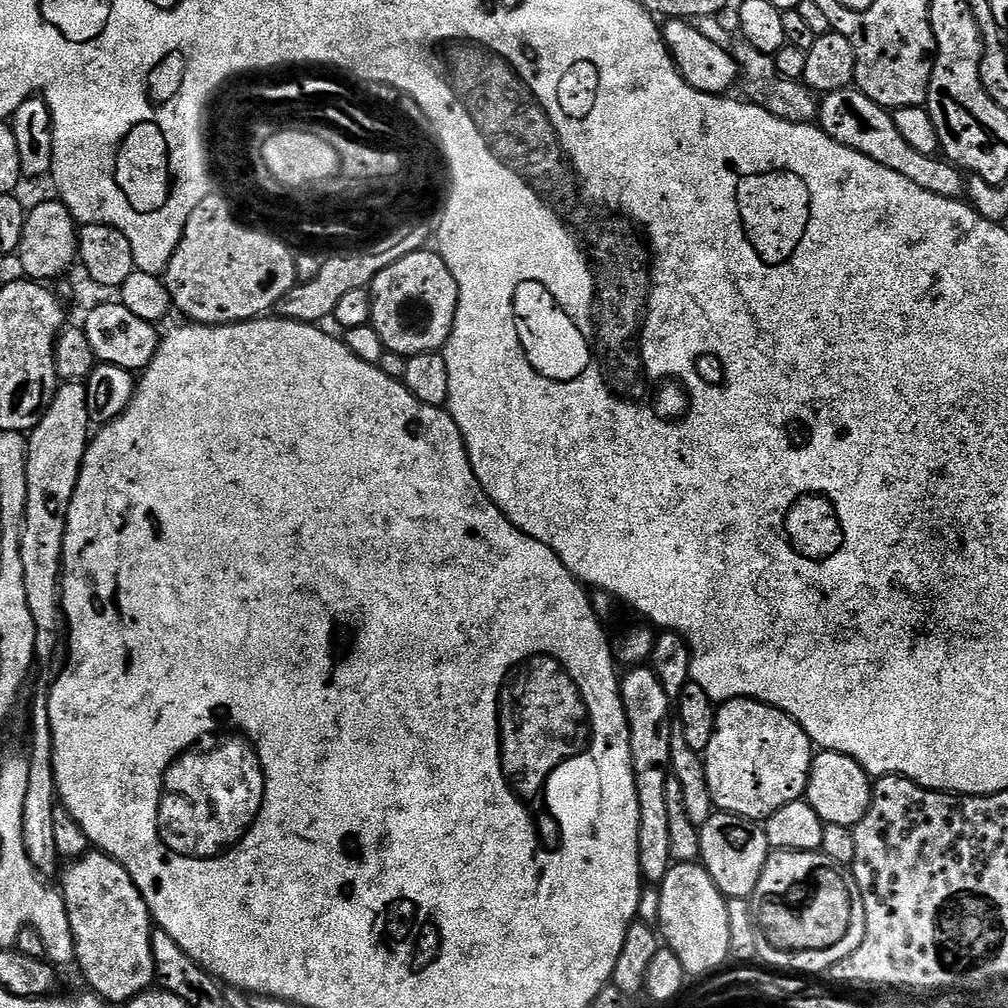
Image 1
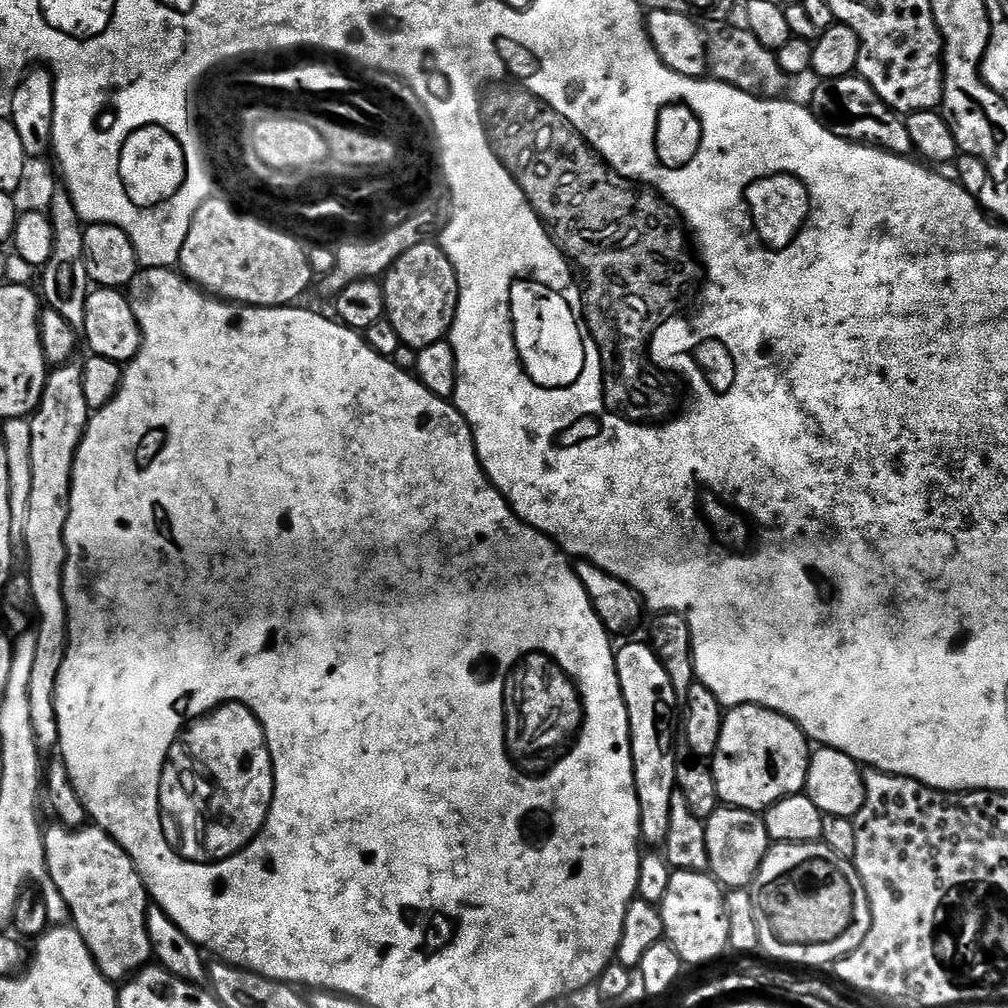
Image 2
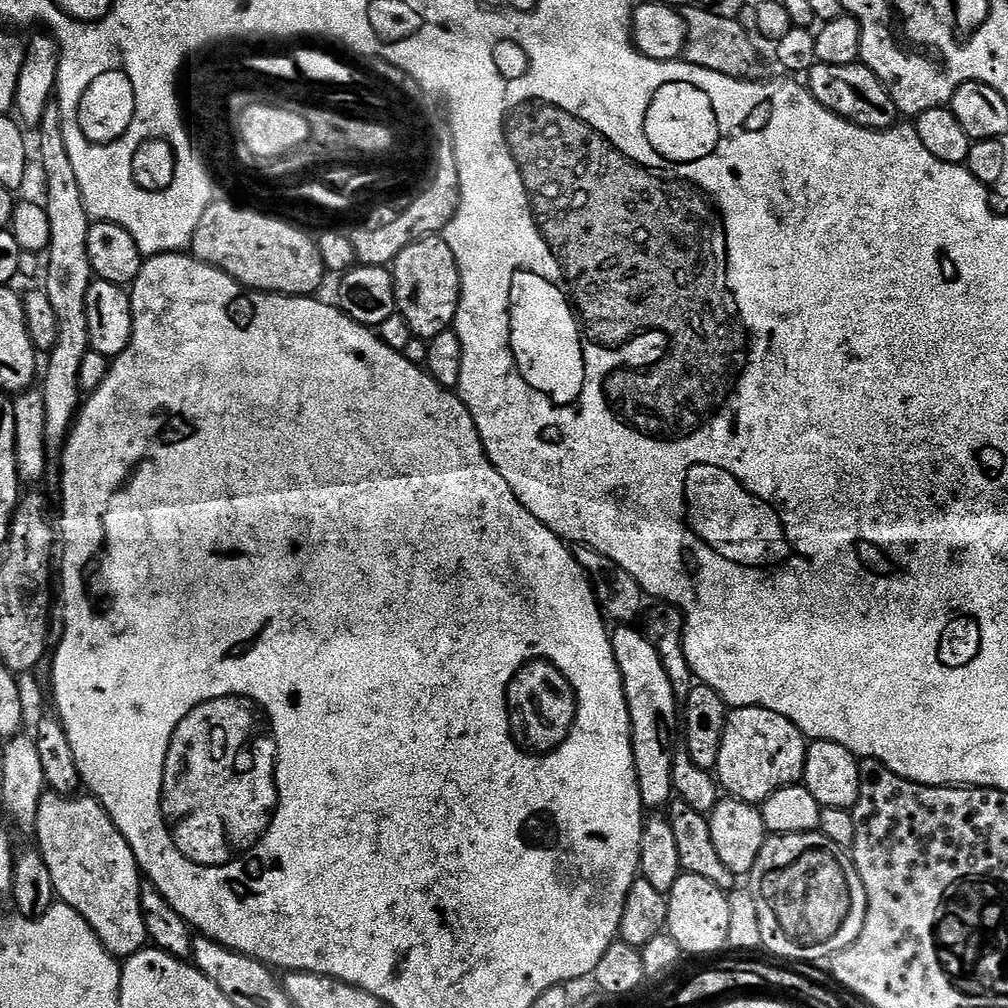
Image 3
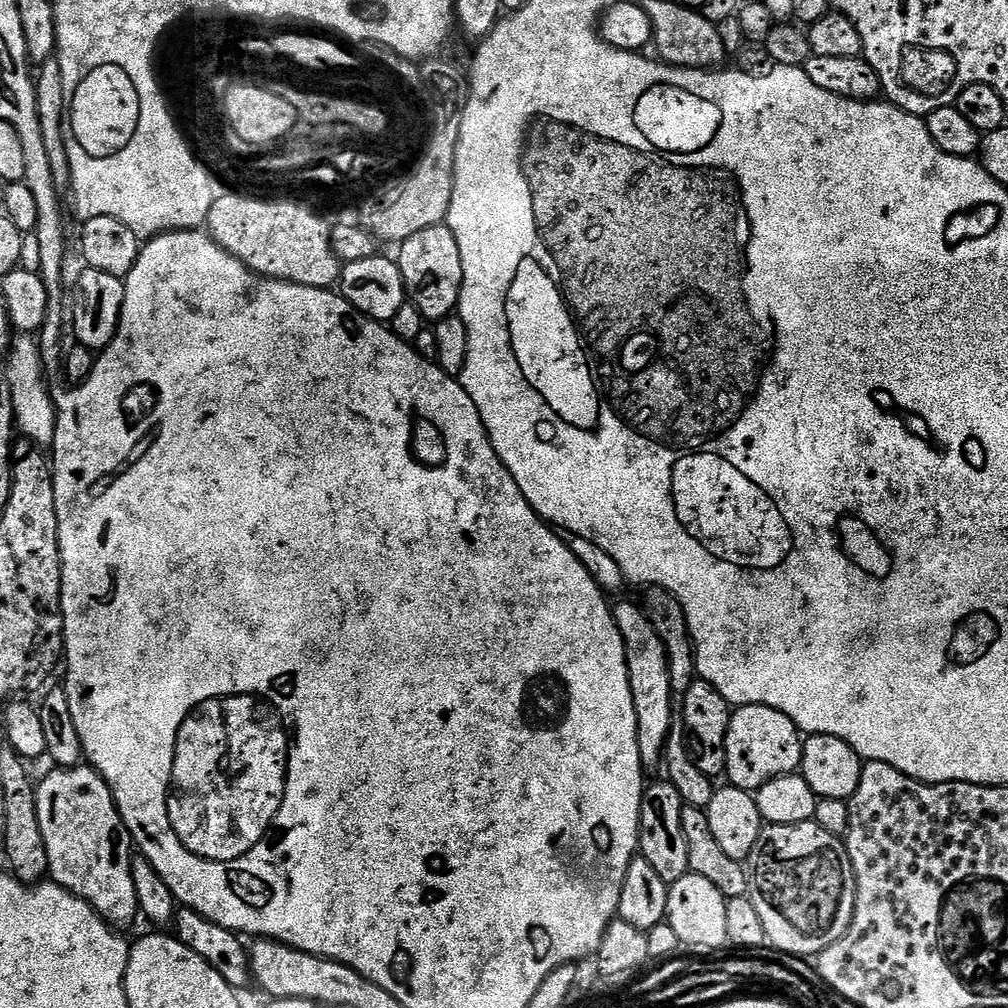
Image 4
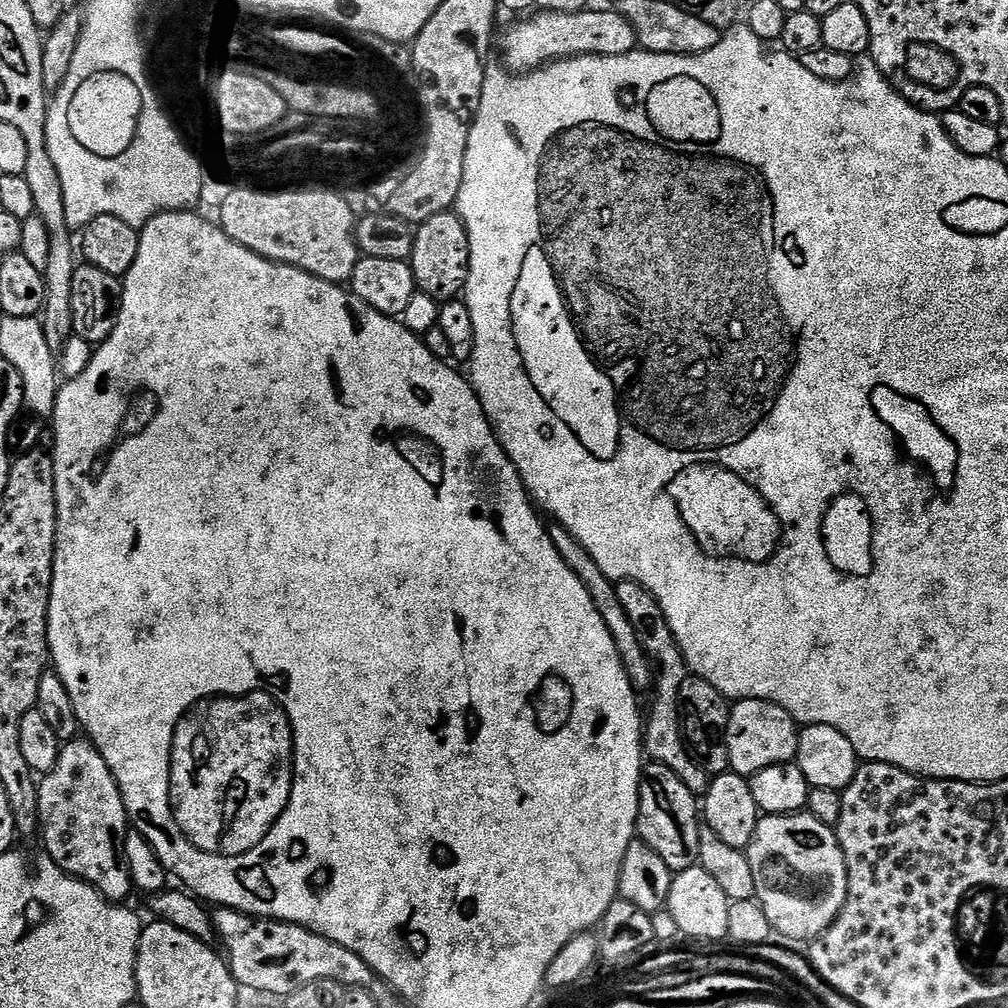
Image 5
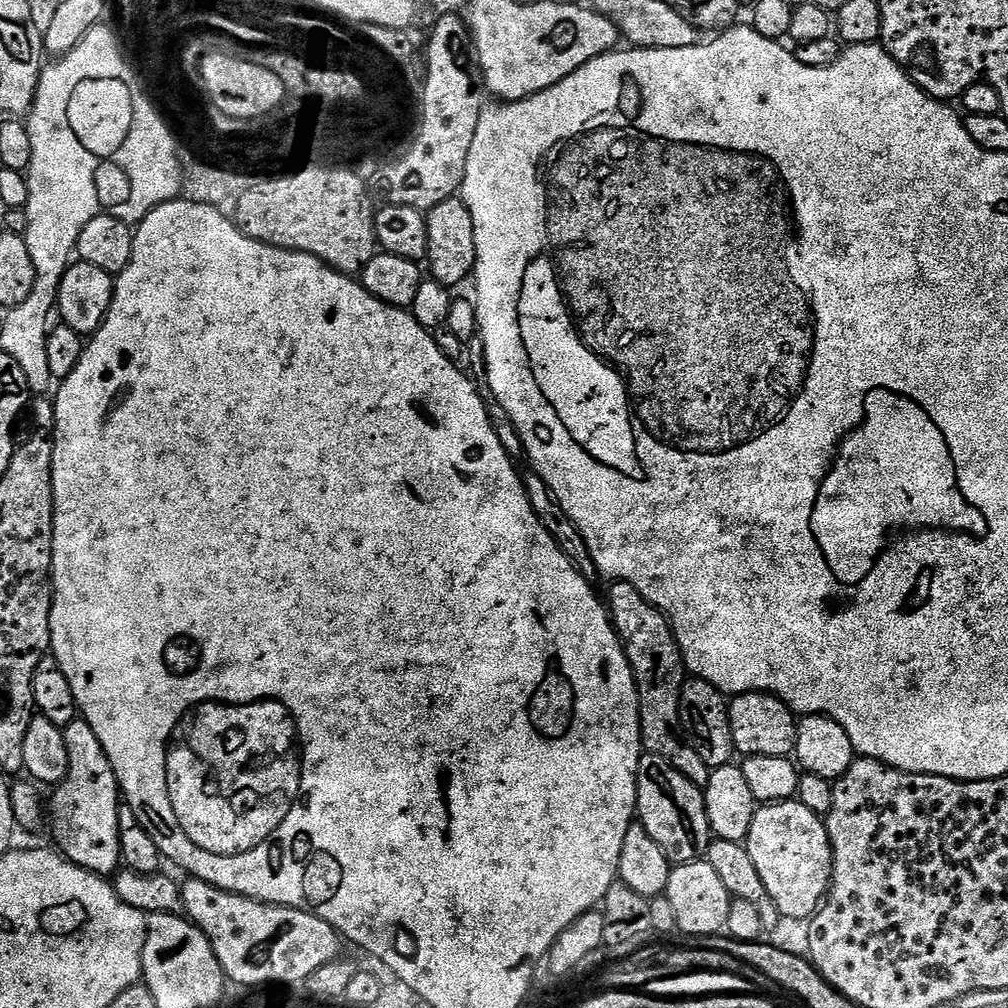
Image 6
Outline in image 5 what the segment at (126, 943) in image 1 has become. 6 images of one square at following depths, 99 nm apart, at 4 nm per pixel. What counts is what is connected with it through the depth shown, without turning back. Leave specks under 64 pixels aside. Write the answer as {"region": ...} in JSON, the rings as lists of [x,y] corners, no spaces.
{"region":[[[77,738],[69,740],[61,747],[60,757],[56,763],[56,769],[53,772],[47,773],[39,781],[40,797],[38,798],[38,806],[40,807],[40,815],[38,817],[38,828],[42,833],[44,832],[44,848],[43,851],[58,865],[66,874],[78,877],[79,880],[85,880],[90,886],[97,888],[103,896],[113,902],[127,901],[128,895],[133,895],[134,889],[132,887],[132,879],[128,873],[128,863],[124,860],[124,843],[130,831],[128,823],[128,811],[124,805],[122,794],[118,790],[118,786],[114,782],[114,774],[110,774],[110,766],[106,766],[106,762],[102,758],[102,754],[98,754],[98,750],[93,746],[91,740],[87,738]]]}

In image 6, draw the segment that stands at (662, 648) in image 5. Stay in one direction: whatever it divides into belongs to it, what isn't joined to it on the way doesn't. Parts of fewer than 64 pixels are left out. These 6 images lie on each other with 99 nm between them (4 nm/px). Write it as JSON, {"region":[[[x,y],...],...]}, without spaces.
{"region":[[[618,580],[607,586],[608,614],[624,646],[640,695],[640,742],[643,751],[649,756],[666,758],[666,762],[670,762],[678,774],[690,778],[694,786],[704,789],[710,782],[712,769],[702,762],[698,750],[688,744],[680,726],[680,691],[686,679],[686,669],[680,647],[676,645],[676,635],[672,633],[672,625],[668,617],[646,598],[642,598],[642,594],[638,594],[630,582]]]}

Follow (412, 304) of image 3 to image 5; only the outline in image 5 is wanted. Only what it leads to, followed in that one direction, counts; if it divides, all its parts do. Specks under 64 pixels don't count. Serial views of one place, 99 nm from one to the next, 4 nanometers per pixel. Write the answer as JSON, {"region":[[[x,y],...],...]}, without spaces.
{"region":[[[449,210],[442,214],[434,214],[434,218],[419,224],[415,234],[410,263],[417,289],[441,302],[457,299],[464,291],[464,283],[468,281],[470,266],[470,242],[466,226],[455,211]]]}

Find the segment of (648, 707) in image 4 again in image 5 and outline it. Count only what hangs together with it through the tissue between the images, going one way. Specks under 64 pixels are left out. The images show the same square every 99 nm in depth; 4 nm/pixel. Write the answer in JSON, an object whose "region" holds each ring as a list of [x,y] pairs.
{"region":[[[552,522],[547,525],[547,529],[556,549],[562,554],[562,558],[582,578],[584,585],[590,590],[590,594],[594,598],[594,602],[614,638],[614,642],[618,646],[618,652],[624,660],[624,668],[628,671],[632,687],[640,694],[644,694],[647,688],[649,691],[654,684],[652,662],[648,658],[648,653],[644,651],[644,641],[641,633],[636,625],[632,623],[632,617],[629,616],[627,608],[624,607],[624,601],[617,585],[610,578],[606,578],[606,574],[602,574],[602,566],[598,566],[598,562],[594,562],[592,555],[578,542],[578,538],[574,538],[572,532],[565,530],[563,524]]]}

